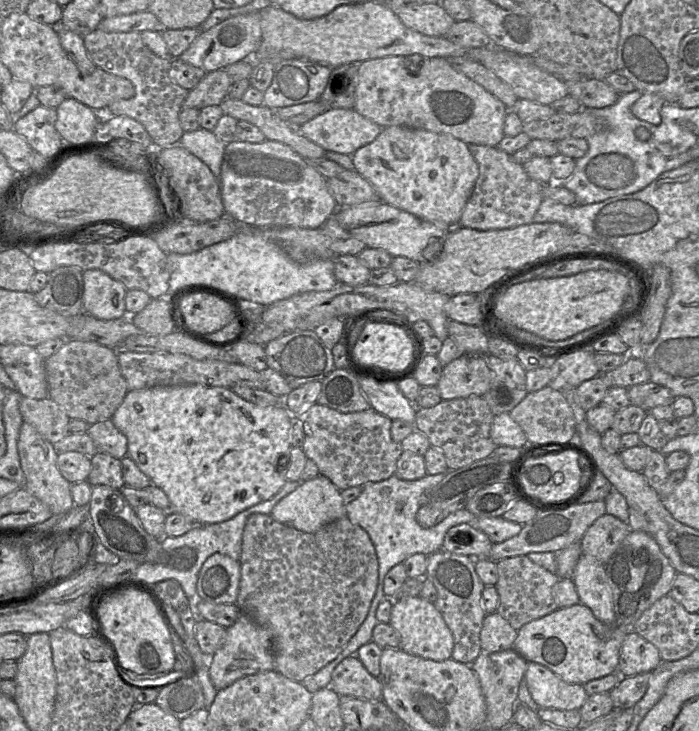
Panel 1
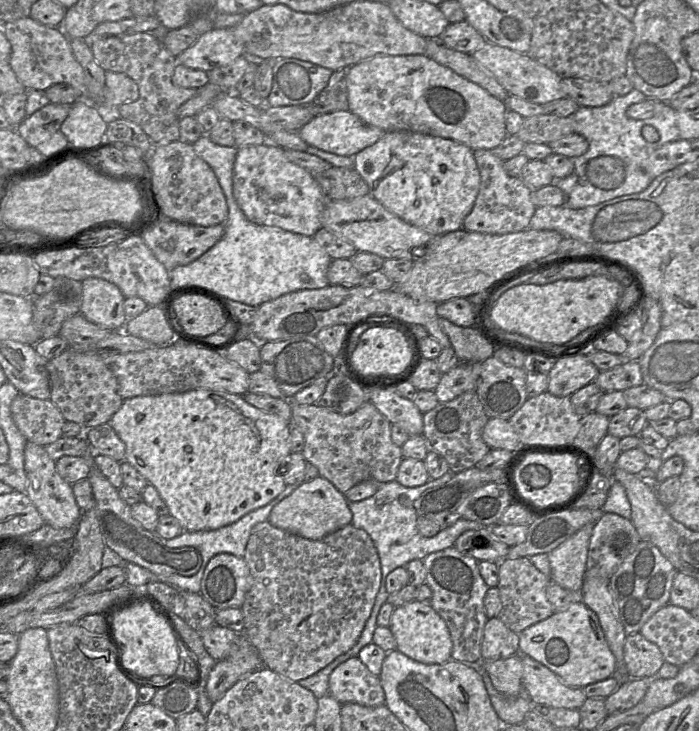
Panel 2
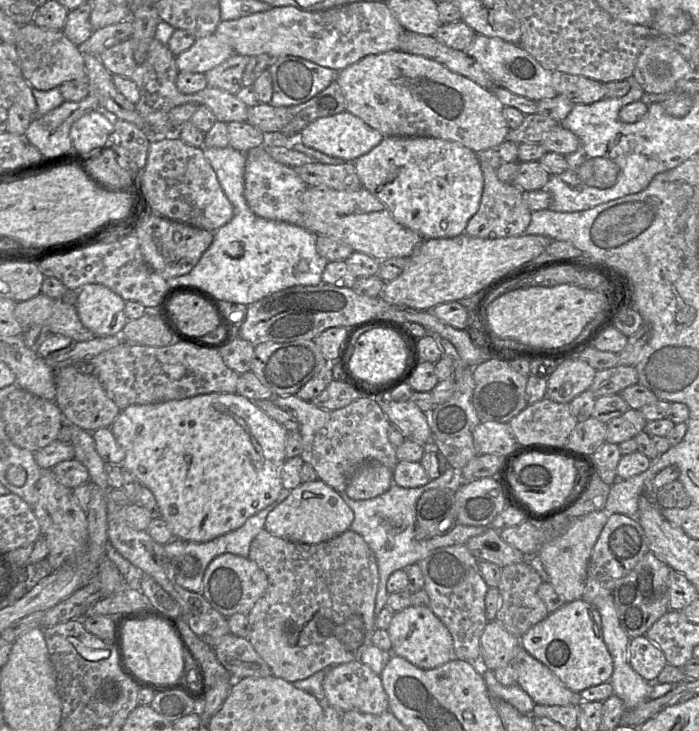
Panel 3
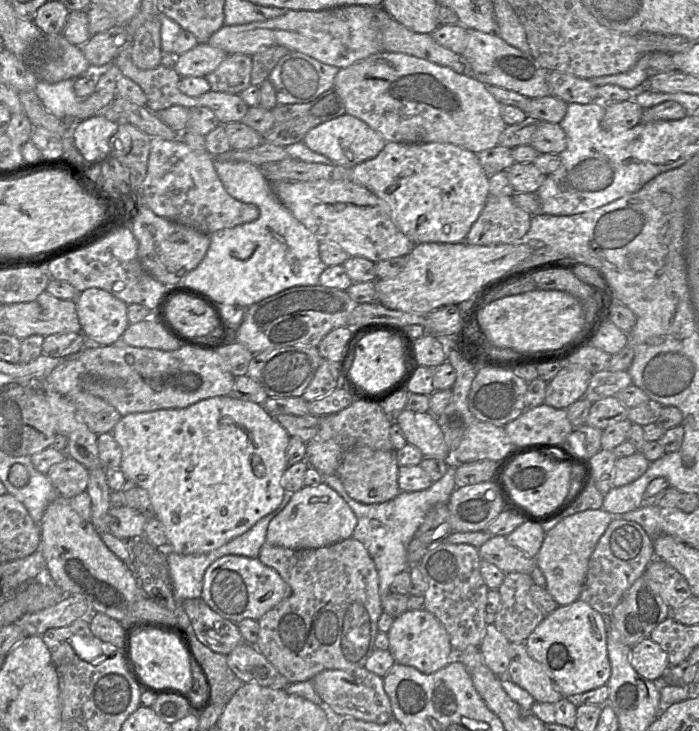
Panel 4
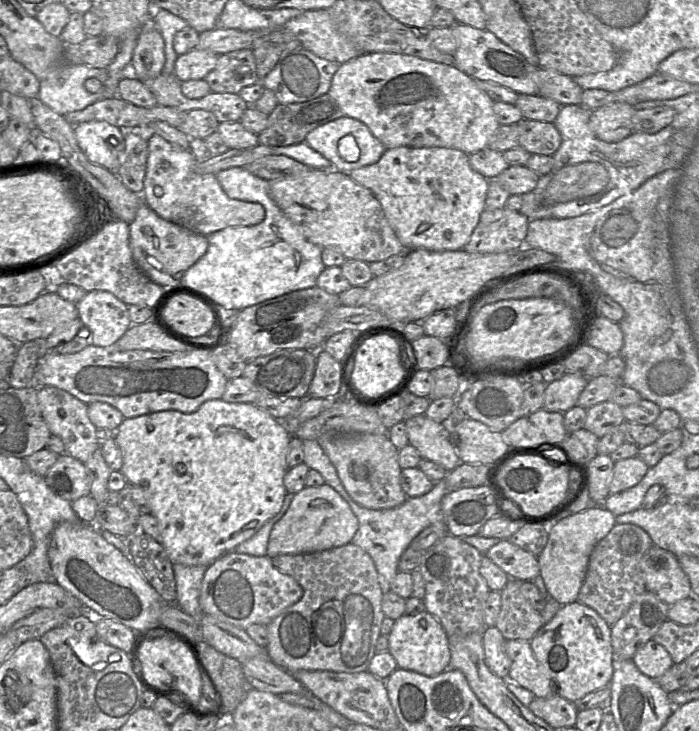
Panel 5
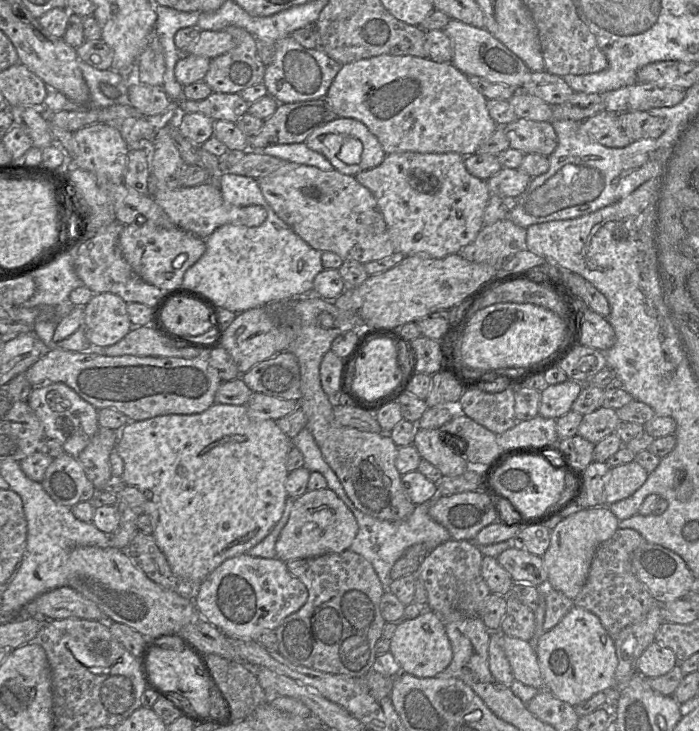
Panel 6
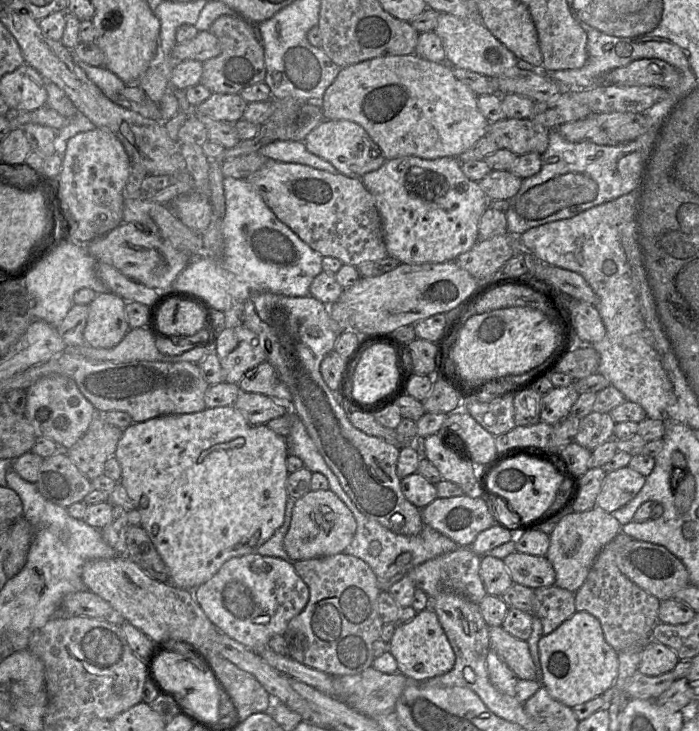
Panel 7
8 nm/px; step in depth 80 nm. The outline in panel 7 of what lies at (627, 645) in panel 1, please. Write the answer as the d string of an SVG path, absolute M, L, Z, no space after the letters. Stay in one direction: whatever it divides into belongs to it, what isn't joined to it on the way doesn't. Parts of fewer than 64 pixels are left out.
M651 641L643 650L639 672L646 676L660 676L672 672L680 659L670 647Z

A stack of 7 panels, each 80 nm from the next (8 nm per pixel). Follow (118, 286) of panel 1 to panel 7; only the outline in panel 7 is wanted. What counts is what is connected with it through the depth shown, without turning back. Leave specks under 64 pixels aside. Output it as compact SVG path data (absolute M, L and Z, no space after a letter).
M112 292L100 293L88 305L84 329L86 345L112 348L119 344L130 327L125 313L126 301Z

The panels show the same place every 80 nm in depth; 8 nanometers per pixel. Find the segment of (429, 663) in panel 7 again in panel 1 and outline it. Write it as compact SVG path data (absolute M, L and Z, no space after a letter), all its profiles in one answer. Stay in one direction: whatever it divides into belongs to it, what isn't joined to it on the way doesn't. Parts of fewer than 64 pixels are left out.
M420 596L393 600L390 625L400 635L400 648L425 659L443 661L452 658L453 635L436 606Z

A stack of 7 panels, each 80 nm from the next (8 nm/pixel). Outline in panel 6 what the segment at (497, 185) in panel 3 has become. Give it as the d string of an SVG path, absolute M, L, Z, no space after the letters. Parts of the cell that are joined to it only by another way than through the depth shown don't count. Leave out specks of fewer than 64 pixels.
M507 217L484 225L476 238L464 246L459 254L472 262L501 264L523 249L526 249L526 229Z

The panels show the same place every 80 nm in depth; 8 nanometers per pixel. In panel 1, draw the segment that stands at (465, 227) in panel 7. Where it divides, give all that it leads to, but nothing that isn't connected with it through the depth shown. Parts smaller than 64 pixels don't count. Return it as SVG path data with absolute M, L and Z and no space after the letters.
M384 127L376 139L352 155L355 171L369 181L378 199L440 226L459 225L479 176L469 144L449 135L411 127Z

